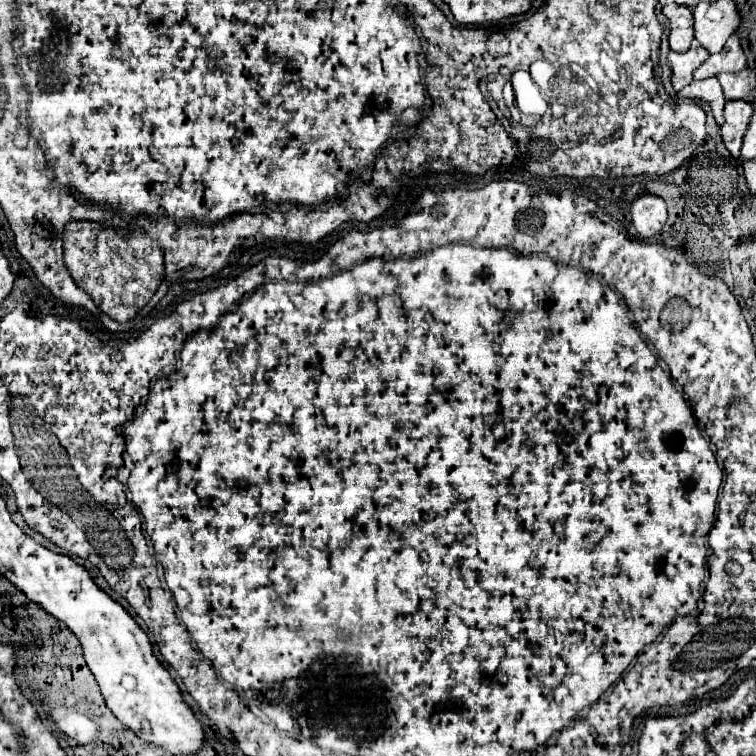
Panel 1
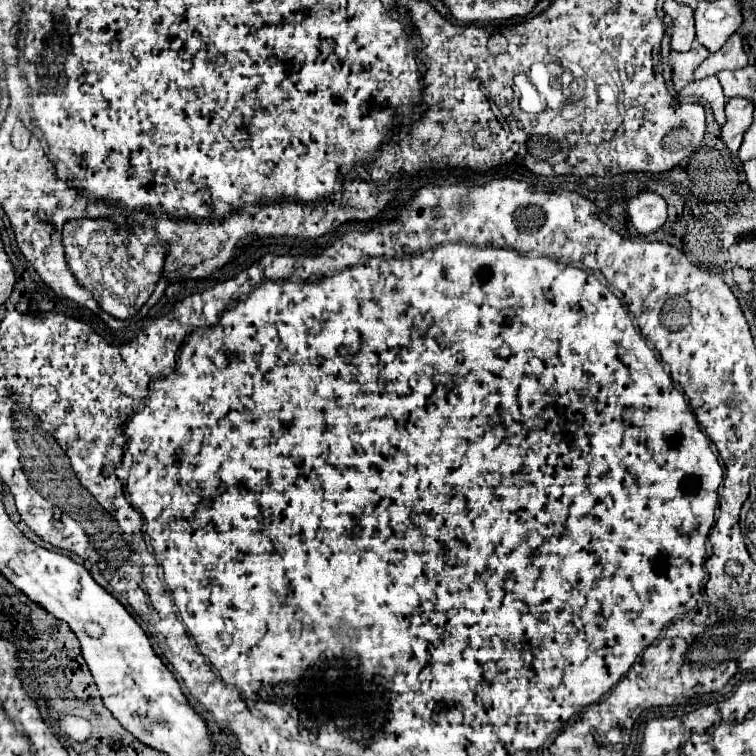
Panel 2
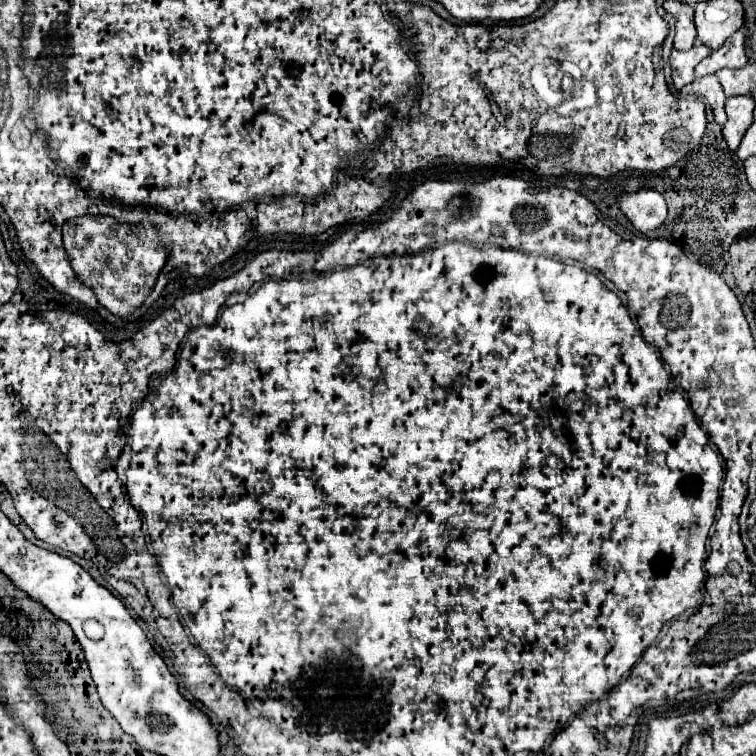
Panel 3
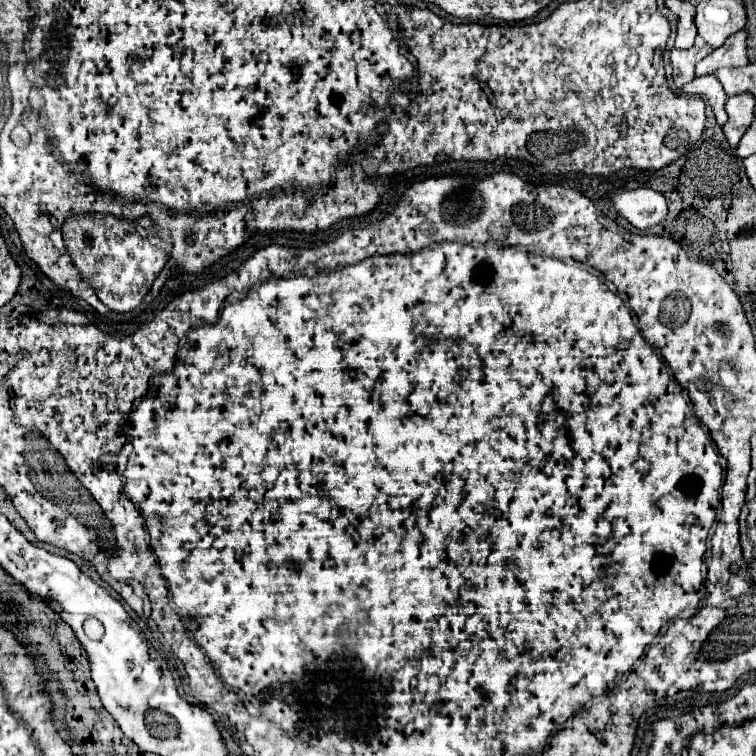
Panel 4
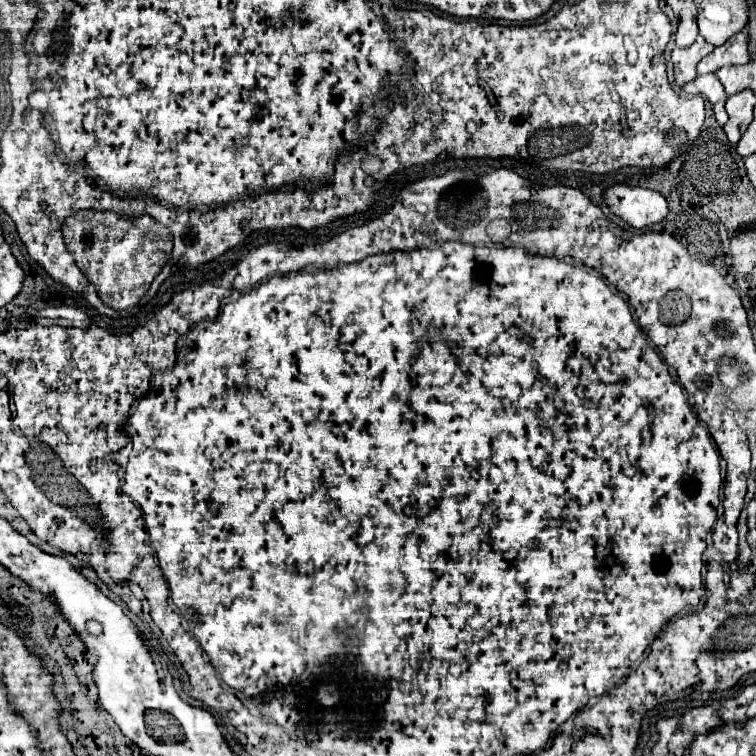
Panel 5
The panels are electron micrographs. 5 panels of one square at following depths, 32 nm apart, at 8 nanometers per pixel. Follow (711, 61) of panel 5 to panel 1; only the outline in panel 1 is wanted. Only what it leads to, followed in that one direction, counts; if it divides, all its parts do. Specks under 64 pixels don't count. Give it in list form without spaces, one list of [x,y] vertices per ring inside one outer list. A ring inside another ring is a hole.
[[[730,36],[724,48],[718,54],[712,54],[696,72],[694,80],[706,80],[712,76],[718,76],[720,72],[740,72],[746,68],[746,56],[740,48],[738,36]]]

